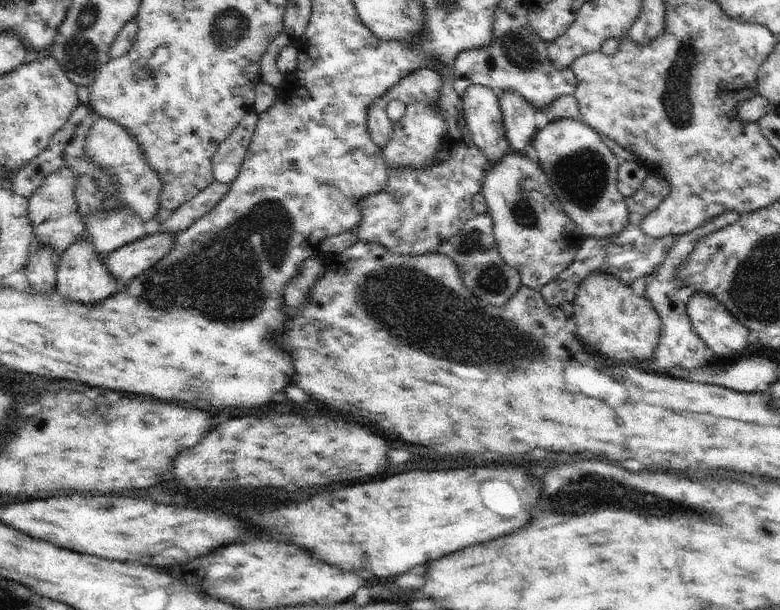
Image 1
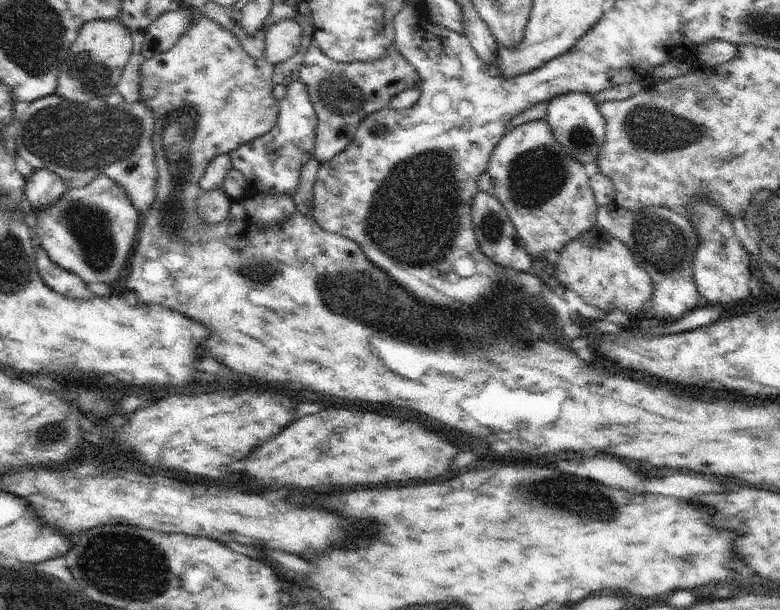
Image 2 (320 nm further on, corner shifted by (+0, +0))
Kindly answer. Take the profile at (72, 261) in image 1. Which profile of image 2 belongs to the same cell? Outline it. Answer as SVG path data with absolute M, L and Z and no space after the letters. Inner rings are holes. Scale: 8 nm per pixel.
M101 174L83 187L67 189L64 195L45 209L37 211L27 203L25 212L28 213L28 222L32 222L28 226L32 230L33 237L39 240L41 248L60 268L78 275L86 284L109 283L124 278L123 274L132 256L140 224L139 210L135 209L135 204L121 184Z

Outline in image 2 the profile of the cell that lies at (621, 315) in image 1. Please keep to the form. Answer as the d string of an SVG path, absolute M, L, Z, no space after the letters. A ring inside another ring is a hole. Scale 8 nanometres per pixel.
M594 226L581 237L571 240L559 252L558 264L553 273L564 288L576 292L586 304L594 304L602 310L626 310L638 312L644 302L650 304L653 282L650 275L636 264L632 253L619 238Z

